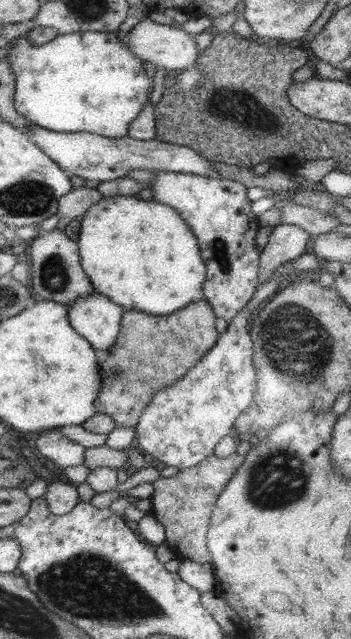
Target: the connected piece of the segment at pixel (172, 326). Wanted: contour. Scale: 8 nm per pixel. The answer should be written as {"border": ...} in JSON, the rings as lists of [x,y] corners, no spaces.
{"border":[[[205,300],[189,303],[170,315],[148,315],[134,309],[124,311],[118,335],[107,351],[106,360],[98,364],[104,379],[100,379],[100,387],[93,401],[95,411],[111,417],[115,427],[135,429],[150,398],[157,391],[178,381],[215,344],[219,336],[215,330],[215,321],[216,317]]]}

